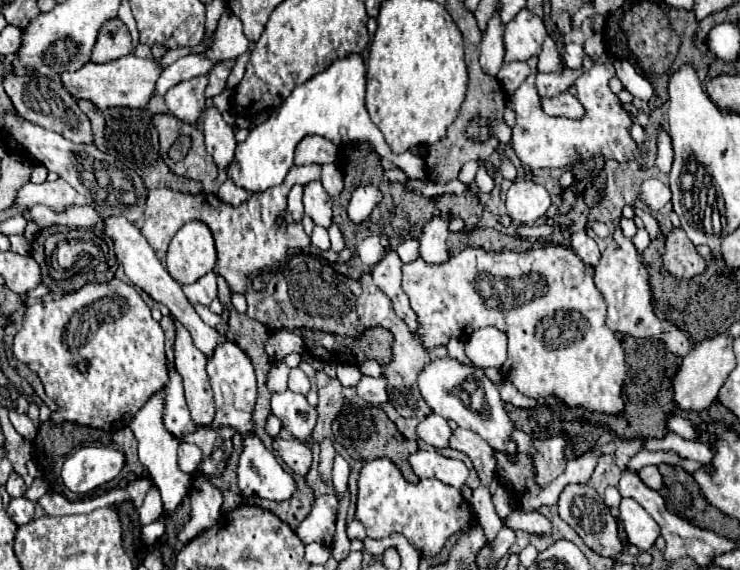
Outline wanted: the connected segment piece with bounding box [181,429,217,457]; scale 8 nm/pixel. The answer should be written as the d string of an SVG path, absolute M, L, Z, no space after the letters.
M201 429L201 431L195 431L193 435L185 435L181 441L195 443L203 451L203 457L209 457L213 451L215 437L217 437L217 429Z

